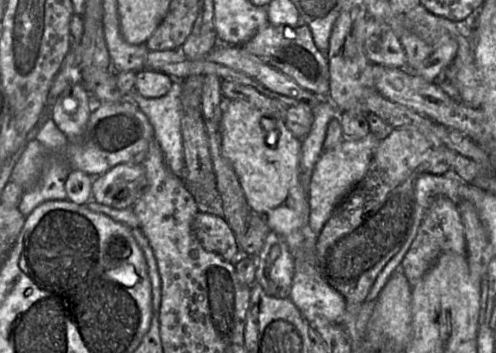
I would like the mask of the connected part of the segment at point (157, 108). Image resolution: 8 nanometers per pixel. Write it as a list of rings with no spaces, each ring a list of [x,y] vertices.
[[[174,80],[170,90],[159,98],[145,98],[135,88],[127,95],[146,115],[171,171],[183,176],[181,83]]]

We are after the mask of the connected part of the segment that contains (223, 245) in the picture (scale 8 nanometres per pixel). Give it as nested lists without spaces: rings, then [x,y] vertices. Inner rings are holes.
[[[198,211],[191,227],[205,250],[217,254],[228,262],[235,262],[239,257],[234,233],[222,216]]]

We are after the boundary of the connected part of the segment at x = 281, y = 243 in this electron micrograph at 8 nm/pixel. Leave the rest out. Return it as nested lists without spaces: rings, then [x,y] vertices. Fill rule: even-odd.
[[[269,231],[265,243],[257,255],[257,270],[256,270],[256,282],[257,285],[264,288],[269,283],[275,283],[281,286],[284,290],[278,290],[273,295],[269,295],[275,298],[289,298],[289,289],[292,284],[295,273],[294,260],[291,256],[287,243],[284,239],[273,231]]]

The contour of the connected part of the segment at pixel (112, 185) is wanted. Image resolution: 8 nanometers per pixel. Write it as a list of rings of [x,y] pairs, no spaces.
[[[118,164],[99,176],[92,176],[91,199],[116,209],[132,207],[147,186],[142,164]]]

